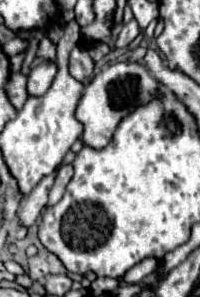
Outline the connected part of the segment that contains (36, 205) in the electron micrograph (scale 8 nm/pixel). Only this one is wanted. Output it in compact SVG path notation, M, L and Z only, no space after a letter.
M55 173L43 177L39 181L39 185L29 195L25 195L25 199L19 207L19 227L31 227L37 221L37 217L41 215L41 211L47 203L47 193L53 185L53 179L55 179Z

